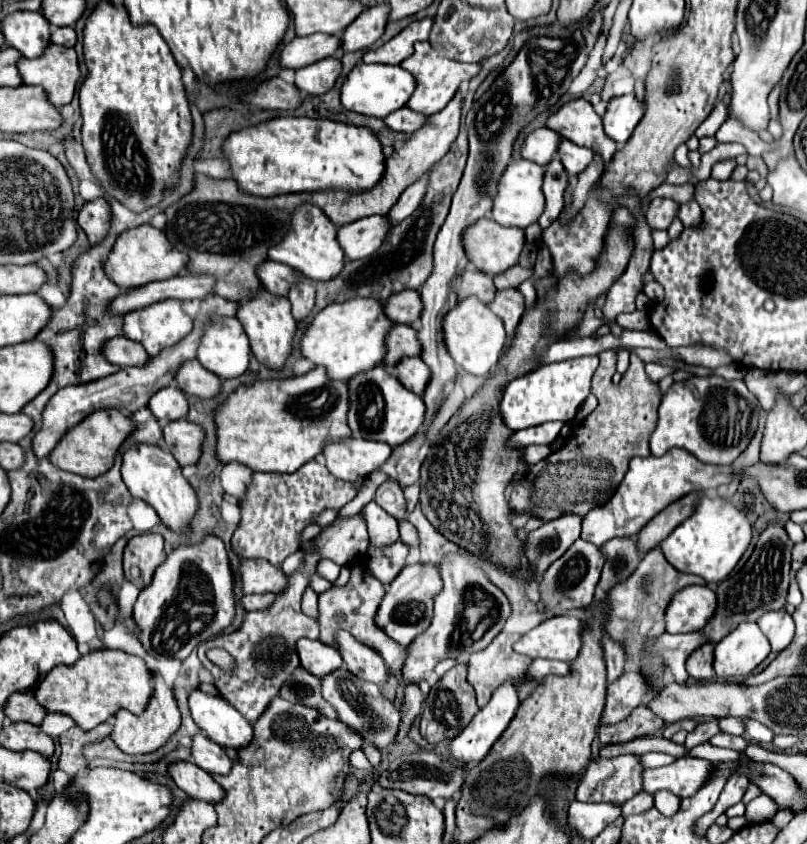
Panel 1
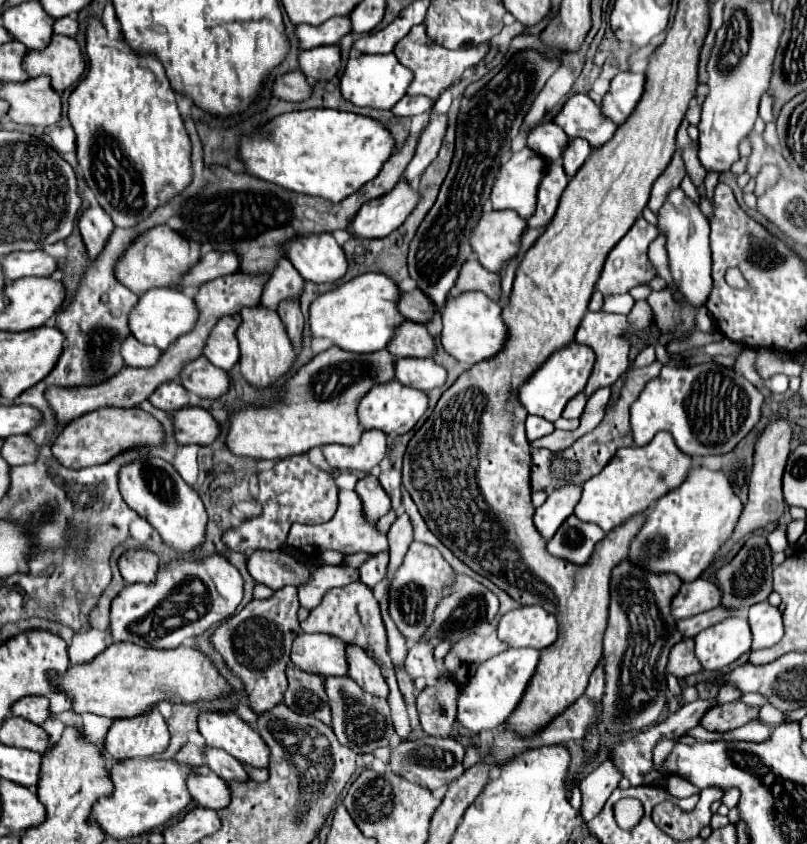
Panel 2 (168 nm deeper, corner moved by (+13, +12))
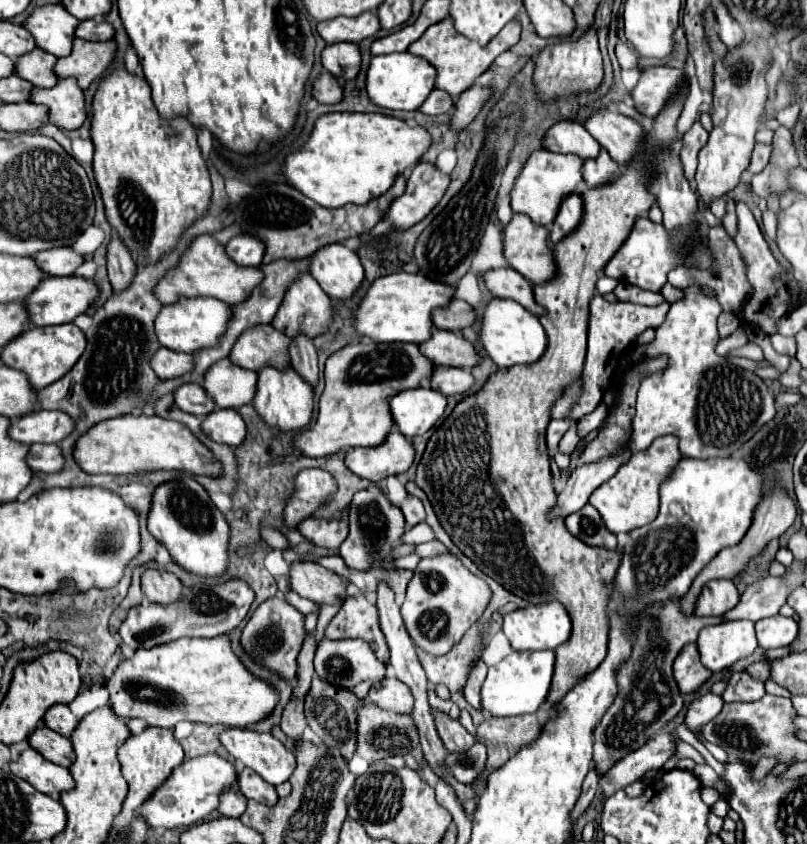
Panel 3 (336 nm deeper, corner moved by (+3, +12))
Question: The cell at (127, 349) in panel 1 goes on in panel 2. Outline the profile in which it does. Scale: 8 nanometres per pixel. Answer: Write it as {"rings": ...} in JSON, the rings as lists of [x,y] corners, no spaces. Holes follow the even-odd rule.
{"rings":[[[128,337],[128,341],[122,343],[122,357],[128,367],[140,367],[140,369],[154,367],[158,363],[160,355],[162,355],[162,351],[158,351],[158,347],[142,345],[134,337]]]}

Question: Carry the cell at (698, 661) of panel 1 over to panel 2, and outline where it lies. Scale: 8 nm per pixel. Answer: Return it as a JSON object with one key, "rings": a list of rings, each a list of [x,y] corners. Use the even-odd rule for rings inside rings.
{"rings":[[[684,639],[672,647],[666,665],[668,673],[672,673],[678,679],[684,679],[688,675],[698,673],[700,669],[700,661],[694,655],[694,639]]]}

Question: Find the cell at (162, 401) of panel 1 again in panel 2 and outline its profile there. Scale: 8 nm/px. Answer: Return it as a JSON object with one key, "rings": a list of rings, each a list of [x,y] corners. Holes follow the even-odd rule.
{"rings":[[[168,381],[164,385],[160,385],[154,395],[150,397],[150,403],[162,411],[178,411],[178,409],[184,409],[190,405],[190,399],[188,399],[188,391],[178,383],[178,381]]]}

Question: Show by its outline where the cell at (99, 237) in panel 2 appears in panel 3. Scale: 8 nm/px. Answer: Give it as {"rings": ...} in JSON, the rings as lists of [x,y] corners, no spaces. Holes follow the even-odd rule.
{"rings":[[[116,233],[112,235],[112,239],[108,243],[106,263],[108,263],[108,277],[112,283],[112,289],[118,293],[124,287],[128,287],[136,273],[136,263],[132,261],[128,247],[120,241],[120,237],[116,237]]]}

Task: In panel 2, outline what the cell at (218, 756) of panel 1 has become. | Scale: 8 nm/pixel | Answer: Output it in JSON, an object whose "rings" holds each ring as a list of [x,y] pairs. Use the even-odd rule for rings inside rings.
{"rings":[[[208,747],[208,751],[204,753],[204,759],[206,759],[206,765],[224,781],[248,781],[248,773],[244,771],[242,763],[234,757],[230,757],[226,751],[220,751],[220,749],[214,749],[214,747]]]}

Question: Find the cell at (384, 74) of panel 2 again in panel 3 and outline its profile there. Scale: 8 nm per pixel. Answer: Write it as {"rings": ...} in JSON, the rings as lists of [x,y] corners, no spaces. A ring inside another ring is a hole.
{"rings":[[[390,53],[390,55],[376,55],[370,61],[368,73],[366,73],[366,93],[370,101],[384,109],[402,109],[402,111],[416,111],[422,101],[428,97],[428,93],[434,89],[436,71],[434,67],[416,55],[404,53]]]}

